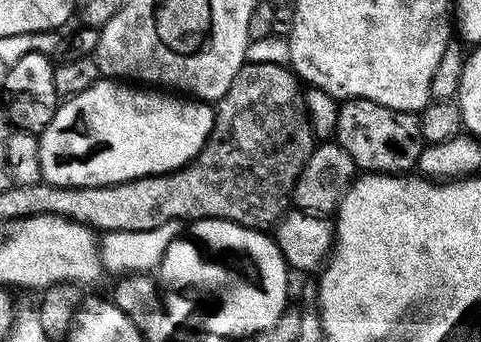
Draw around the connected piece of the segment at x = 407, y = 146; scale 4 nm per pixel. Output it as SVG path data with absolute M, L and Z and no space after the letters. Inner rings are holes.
M350 98L339 103L336 111L334 141L352 157L353 163L364 172L408 172L417 165L422 149L420 118L410 110L391 110L374 100Z

